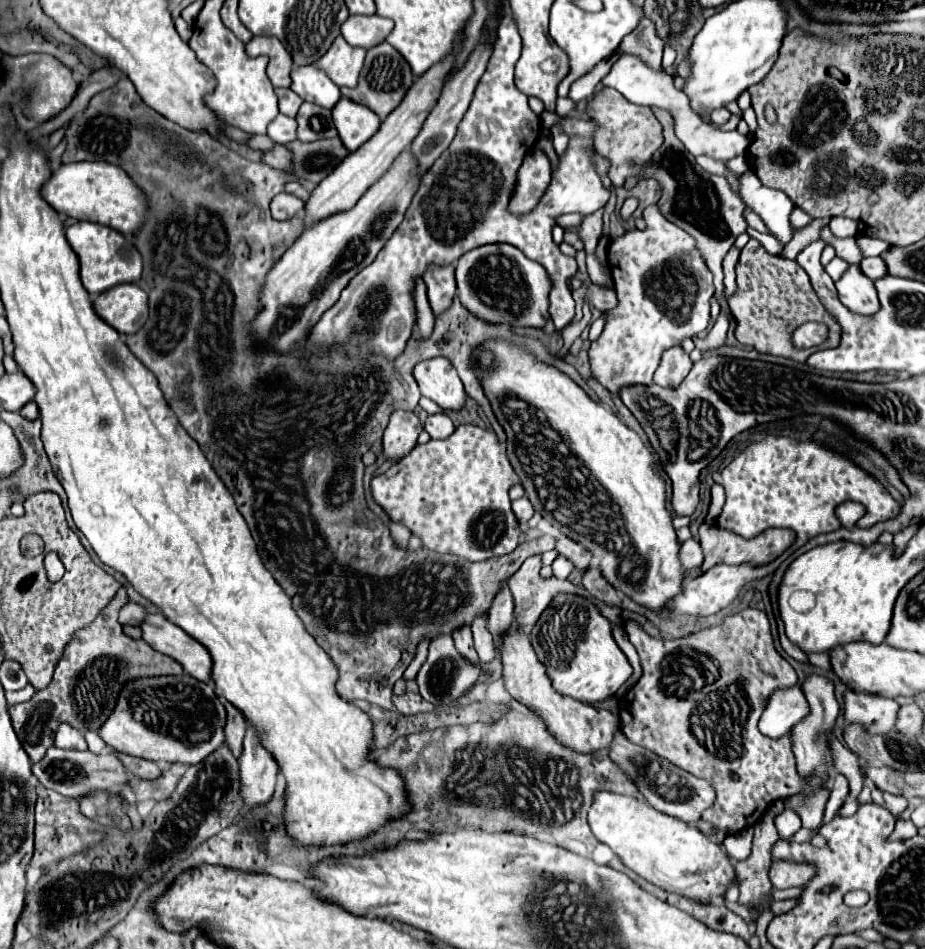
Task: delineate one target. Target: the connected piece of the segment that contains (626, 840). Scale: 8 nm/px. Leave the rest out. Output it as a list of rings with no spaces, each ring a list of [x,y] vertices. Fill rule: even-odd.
[[[597,792],[589,810],[589,826],[595,838],[607,844],[629,870],[665,892],[711,904],[711,898],[725,898],[725,892],[737,884],[735,868],[721,844],[683,820],[661,814],[645,800]]]

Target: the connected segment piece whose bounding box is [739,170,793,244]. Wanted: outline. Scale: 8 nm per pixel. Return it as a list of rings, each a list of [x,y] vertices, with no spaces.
[[[747,170],[739,176],[739,194],[743,202],[761,216],[779,242],[787,244],[791,240],[793,228],[789,226],[789,214],[793,210],[793,202],[783,192],[761,186],[759,178]]]

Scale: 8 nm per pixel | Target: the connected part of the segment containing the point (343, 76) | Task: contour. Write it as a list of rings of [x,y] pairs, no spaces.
[[[343,36],[331,44],[331,48],[325,52],[323,58],[317,60],[317,66],[327,72],[327,76],[337,84],[337,86],[349,86],[353,88],[357,84],[359,72],[363,68],[365,60],[365,48],[355,48],[345,42]]]

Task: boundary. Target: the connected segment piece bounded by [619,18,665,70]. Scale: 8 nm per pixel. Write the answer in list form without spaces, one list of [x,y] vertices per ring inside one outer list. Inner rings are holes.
[[[645,18],[635,28],[635,32],[631,32],[629,36],[623,38],[619,50],[623,54],[641,56],[655,70],[663,70],[661,68],[661,52],[663,52],[663,46],[665,46],[663,40],[659,40],[659,36],[655,32],[655,22],[649,20],[649,18]]]

